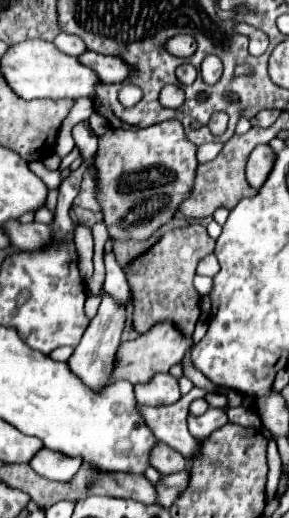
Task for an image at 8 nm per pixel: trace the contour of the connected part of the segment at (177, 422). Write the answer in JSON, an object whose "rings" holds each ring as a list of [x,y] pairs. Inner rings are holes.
{"rings":[[[193,387],[187,395],[183,395],[177,403],[173,403],[169,407],[145,407],[145,405],[137,405],[137,411],[145,419],[145,423],[149,423],[147,427],[153,431],[153,435],[159,441],[171,445],[183,457],[189,459],[191,455],[197,455],[197,451],[199,451],[197,439],[187,429],[189,403],[193,399],[197,399],[197,397],[203,397],[203,395],[207,395],[203,389]]]}

